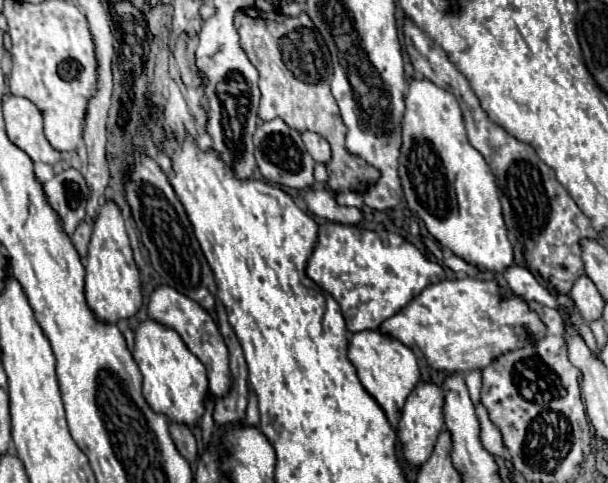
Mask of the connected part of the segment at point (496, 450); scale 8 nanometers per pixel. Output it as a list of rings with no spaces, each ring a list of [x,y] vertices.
[[[477,404],[475,412],[477,412],[477,418],[479,418],[479,426],[481,426],[479,440],[481,440],[483,448],[491,456],[495,456],[495,458],[505,456],[505,446],[503,446],[503,440],[501,440],[501,430],[491,422],[487,408],[483,404]]]

